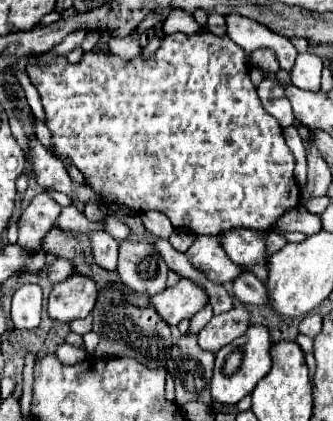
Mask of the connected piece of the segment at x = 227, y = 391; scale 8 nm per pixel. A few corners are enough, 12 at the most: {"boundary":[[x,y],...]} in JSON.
{"boundary":[[262,325],[216,353],[210,395],[236,405],[270,371]]}

